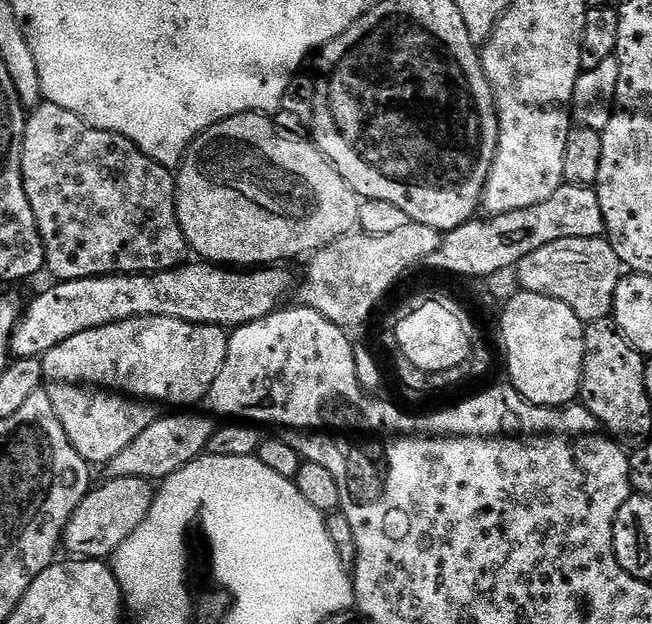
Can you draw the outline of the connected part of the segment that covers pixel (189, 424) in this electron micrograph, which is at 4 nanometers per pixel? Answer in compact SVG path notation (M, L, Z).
M165 414L150 426L146 426L146 430L142 430L142 434L138 434L138 438L134 438L134 442L130 442L130 446L126 446L126 450L114 454L114 458L108 461L106 465L107 475L111 478L133 476L149 482L162 482L167 476L174 474L182 466L186 466L196 459L207 449L214 431L214 423L212 424L212 420L208 416L188 415L192 414Z

